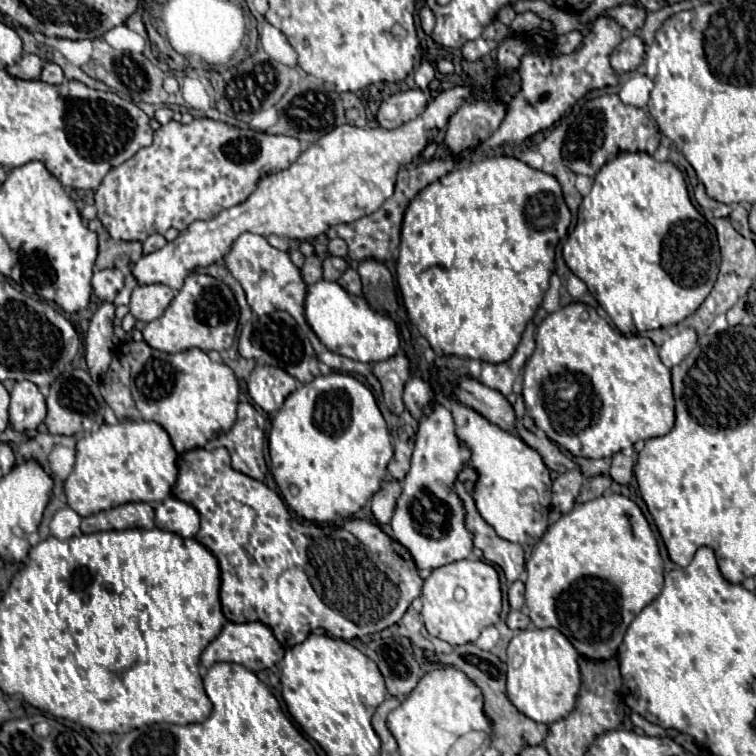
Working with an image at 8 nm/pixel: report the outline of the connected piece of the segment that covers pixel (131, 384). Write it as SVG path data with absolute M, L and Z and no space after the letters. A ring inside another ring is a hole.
M128 341L112 357L110 369L102 379L102 395L114 415L134 421L154 421L162 425L178 453L204 447L218 433L226 433L236 423L238 381L232 369L212 361L202 349L164 353L144 341Z

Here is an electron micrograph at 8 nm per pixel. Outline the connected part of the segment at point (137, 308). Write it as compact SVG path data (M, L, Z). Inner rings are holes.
M142 285L132 291L130 299L130 313L144 323L150 323L152 319L158 319L168 303L174 299L174 291L166 285Z

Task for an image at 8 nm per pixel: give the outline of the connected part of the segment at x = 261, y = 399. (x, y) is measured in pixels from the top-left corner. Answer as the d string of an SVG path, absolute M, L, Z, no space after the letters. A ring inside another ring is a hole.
M256 365L248 377L250 397L266 411L274 413L282 407L284 399L298 387L296 379L280 367Z

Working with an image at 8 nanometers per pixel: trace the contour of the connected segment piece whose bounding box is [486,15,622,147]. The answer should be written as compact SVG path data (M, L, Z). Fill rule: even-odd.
M600 15L588 35L582 41L582 47L572 51L570 55L558 53L526 53L520 59L520 75L522 75L522 89L512 99L506 119L502 121L494 139L488 139L486 145L496 147L504 141L520 143L530 135L552 127L566 111L576 105L576 99L582 99L592 89L602 89L606 85L618 85L618 75L610 67L610 53L622 41L622 27L608 15Z

